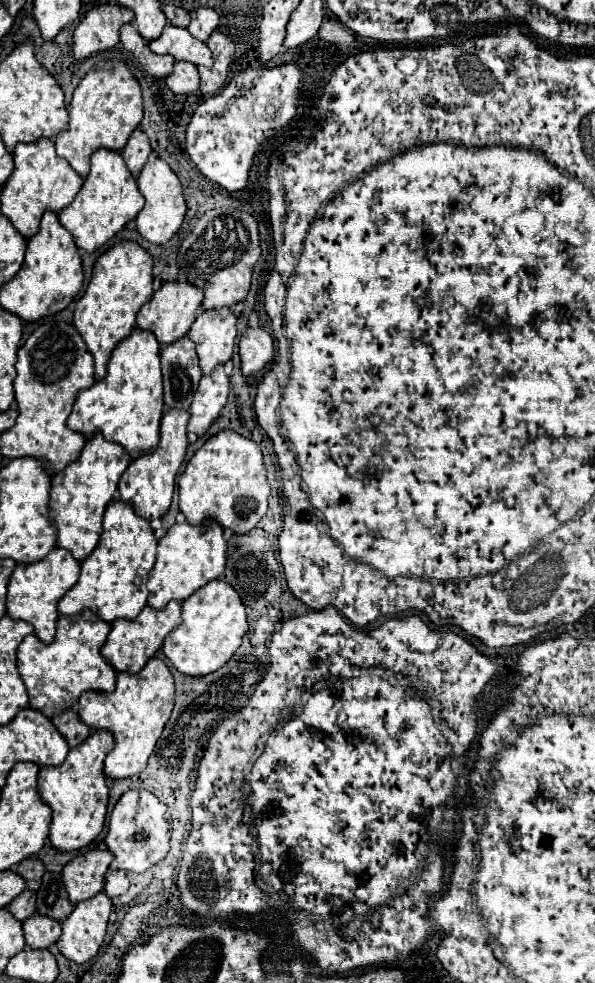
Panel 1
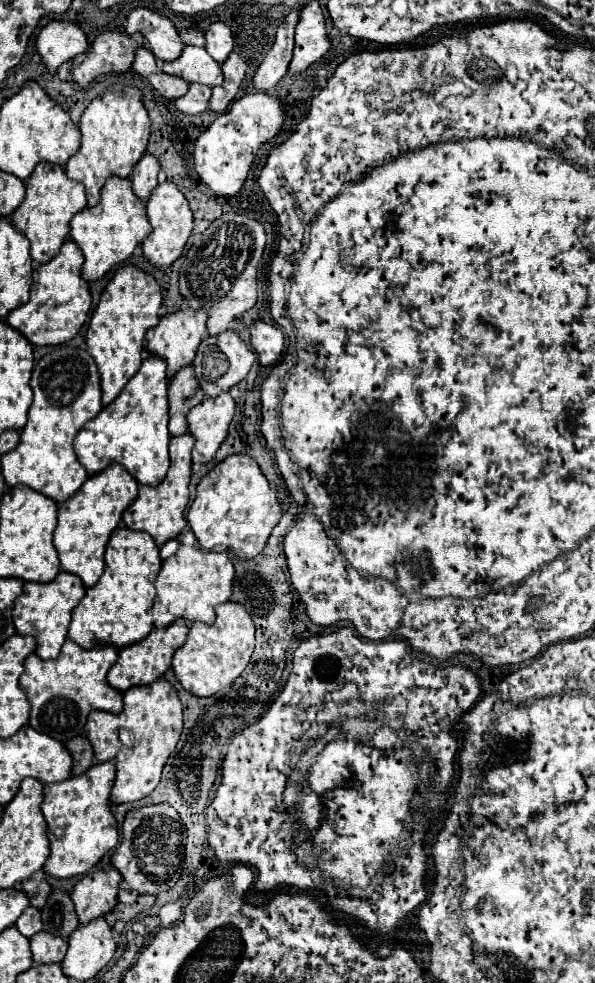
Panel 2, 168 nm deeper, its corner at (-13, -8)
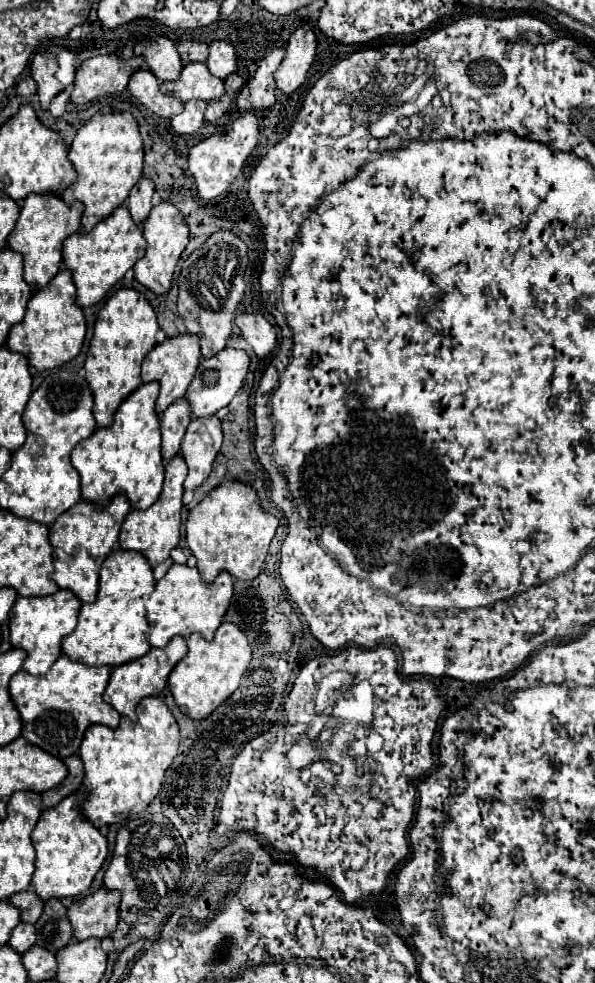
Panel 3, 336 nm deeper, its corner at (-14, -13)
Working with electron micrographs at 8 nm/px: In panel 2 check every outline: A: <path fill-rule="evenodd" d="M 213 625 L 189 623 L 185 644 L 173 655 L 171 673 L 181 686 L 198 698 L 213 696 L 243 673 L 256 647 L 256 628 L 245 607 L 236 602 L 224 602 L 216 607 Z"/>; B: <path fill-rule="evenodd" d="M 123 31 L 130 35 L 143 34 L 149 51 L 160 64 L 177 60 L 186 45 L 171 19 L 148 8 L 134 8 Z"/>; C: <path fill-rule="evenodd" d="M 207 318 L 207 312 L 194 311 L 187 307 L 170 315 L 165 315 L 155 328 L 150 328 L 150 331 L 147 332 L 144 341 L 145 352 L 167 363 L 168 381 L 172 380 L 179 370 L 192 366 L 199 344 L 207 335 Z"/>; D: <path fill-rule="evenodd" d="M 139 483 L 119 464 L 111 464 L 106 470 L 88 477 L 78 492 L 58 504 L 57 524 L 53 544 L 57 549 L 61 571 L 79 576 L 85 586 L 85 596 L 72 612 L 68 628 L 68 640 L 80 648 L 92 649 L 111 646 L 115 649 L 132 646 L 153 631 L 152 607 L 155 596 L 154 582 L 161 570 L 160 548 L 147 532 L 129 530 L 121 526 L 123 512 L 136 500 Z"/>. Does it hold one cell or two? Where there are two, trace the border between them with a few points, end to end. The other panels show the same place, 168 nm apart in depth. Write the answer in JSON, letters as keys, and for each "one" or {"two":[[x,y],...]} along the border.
{"A":"one","B":"one","C":"one","D":{"two":[[120,526],[112,532],[106,543],[102,573],[91,587],[85,588]]}}

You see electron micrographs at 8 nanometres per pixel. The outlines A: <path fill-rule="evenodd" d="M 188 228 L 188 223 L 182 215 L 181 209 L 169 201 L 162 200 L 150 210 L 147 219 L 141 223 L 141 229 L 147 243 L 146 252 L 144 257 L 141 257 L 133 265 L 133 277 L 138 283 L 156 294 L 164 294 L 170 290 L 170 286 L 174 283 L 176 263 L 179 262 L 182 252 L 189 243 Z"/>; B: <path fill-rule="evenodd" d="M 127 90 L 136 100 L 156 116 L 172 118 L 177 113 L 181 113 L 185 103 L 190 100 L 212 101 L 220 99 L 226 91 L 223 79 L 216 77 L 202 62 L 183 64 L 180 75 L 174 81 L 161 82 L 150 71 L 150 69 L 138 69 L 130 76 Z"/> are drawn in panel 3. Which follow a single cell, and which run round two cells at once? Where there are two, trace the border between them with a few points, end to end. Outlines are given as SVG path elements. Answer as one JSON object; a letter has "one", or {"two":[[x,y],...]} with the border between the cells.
{"A":"one","B":{"two":[[161,82],[159,88],[162,91],[179,98],[184,104]]}}

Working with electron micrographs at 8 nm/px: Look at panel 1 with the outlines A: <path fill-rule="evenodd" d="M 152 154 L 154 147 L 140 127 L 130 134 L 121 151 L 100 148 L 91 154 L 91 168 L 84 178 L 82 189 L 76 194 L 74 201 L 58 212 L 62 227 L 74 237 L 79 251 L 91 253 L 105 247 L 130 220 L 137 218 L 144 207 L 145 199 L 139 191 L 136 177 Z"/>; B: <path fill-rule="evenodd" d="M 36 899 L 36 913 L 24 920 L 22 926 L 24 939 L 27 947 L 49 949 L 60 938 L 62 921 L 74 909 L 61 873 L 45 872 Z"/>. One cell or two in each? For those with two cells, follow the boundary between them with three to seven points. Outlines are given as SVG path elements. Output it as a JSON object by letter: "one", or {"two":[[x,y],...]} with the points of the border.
{"A":{"two":[[121,151],[121,157],[125,166],[135,177]]},"B":{"two":[[36,913],[48,915],[61,922]]}}

